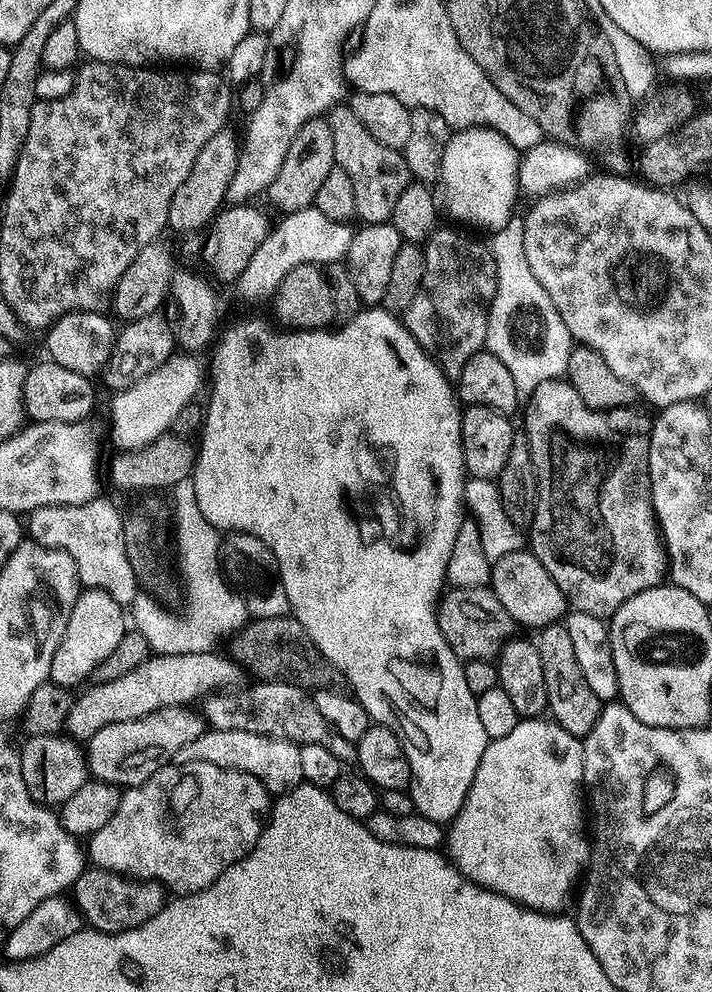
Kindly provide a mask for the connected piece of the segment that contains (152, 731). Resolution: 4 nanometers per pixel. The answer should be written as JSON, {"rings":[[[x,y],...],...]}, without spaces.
{"rings":[[[195,707],[163,708],[130,722],[110,722],[86,742],[88,771],[95,779],[115,784],[121,789],[133,788],[171,761],[182,746],[194,742],[206,730],[206,721]]]}

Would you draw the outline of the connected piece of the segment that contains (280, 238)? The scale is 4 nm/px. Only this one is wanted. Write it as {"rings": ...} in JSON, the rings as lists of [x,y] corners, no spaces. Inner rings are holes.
{"rings":[[[316,207],[303,208],[297,212],[290,212],[279,217],[274,227],[269,231],[266,242],[254,250],[250,262],[246,262],[246,270],[237,276],[234,281],[236,292],[248,304],[260,304],[271,301],[276,295],[278,286],[294,266],[303,264],[319,264],[331,266],[343,261],[345,253],[348,252],[350,238],[354,228],[351,223],[334,221],[326,218],[322,211]]]}

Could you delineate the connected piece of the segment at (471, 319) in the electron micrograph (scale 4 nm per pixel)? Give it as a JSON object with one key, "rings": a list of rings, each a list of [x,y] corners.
{"rings":[[[437,227],[423,245],[424,269],[422,286],[414,294],[414,302],[402,313],[402,323],[408,333],[433,357],[445,376],[455,378],[462,366],[485,347],[488,339],[488,307],[492,305],[492,295],[496,293],[496,267],[487,243],[479,244],[468,236],[463,236],[455,227]]]}

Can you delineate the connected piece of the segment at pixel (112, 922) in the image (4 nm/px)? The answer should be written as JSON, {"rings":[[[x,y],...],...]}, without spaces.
{"rings":[[[95,866],[85,867],[80,873],[71,886],[70,896],[80,915],[100,932],[125,932],[142,926],[142,922],[154,918],[166,903],[166,889],[160,881],[138,880]]]}

